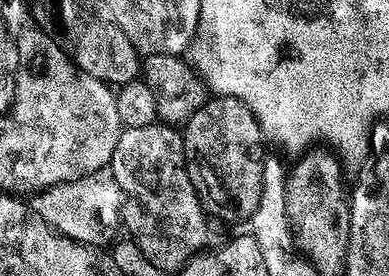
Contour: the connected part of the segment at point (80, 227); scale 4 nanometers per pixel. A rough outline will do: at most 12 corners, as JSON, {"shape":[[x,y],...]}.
{"shape":[[104,174],[47,188],[32,211],[63,236],[103,245],[124,195]]}

